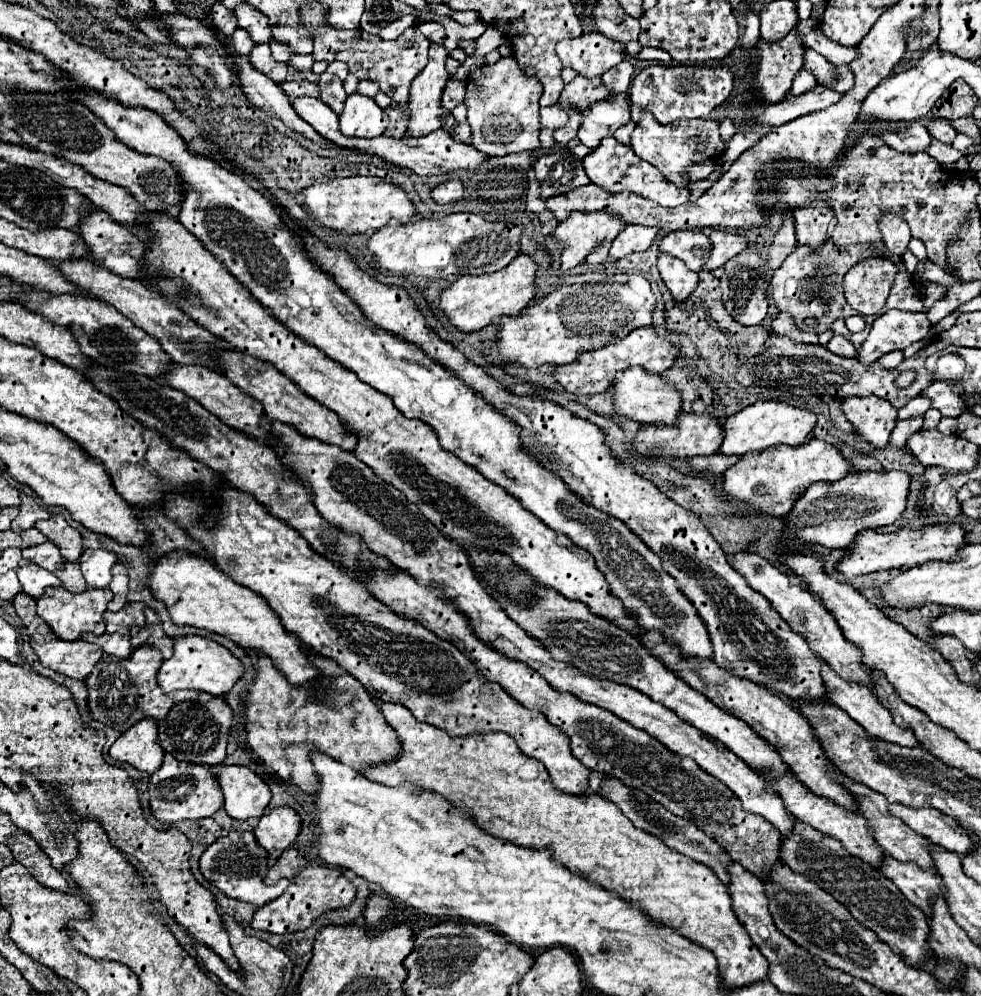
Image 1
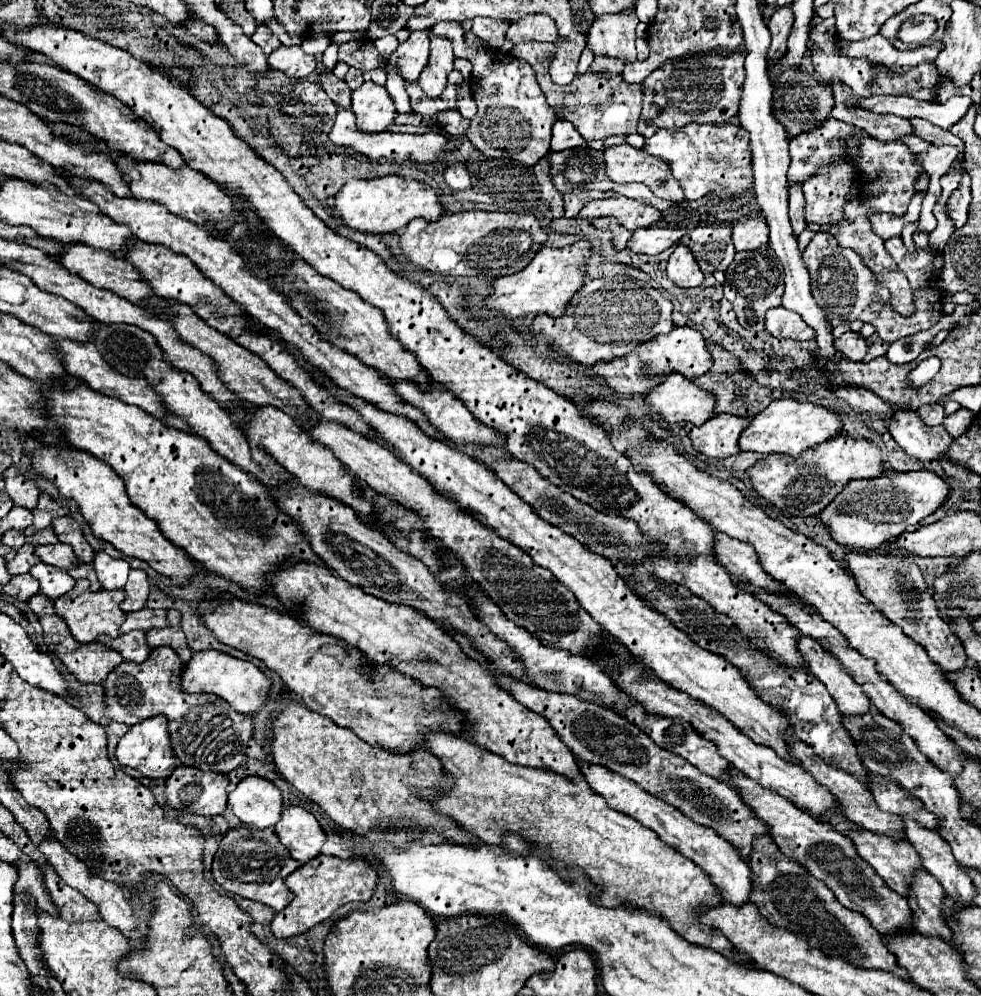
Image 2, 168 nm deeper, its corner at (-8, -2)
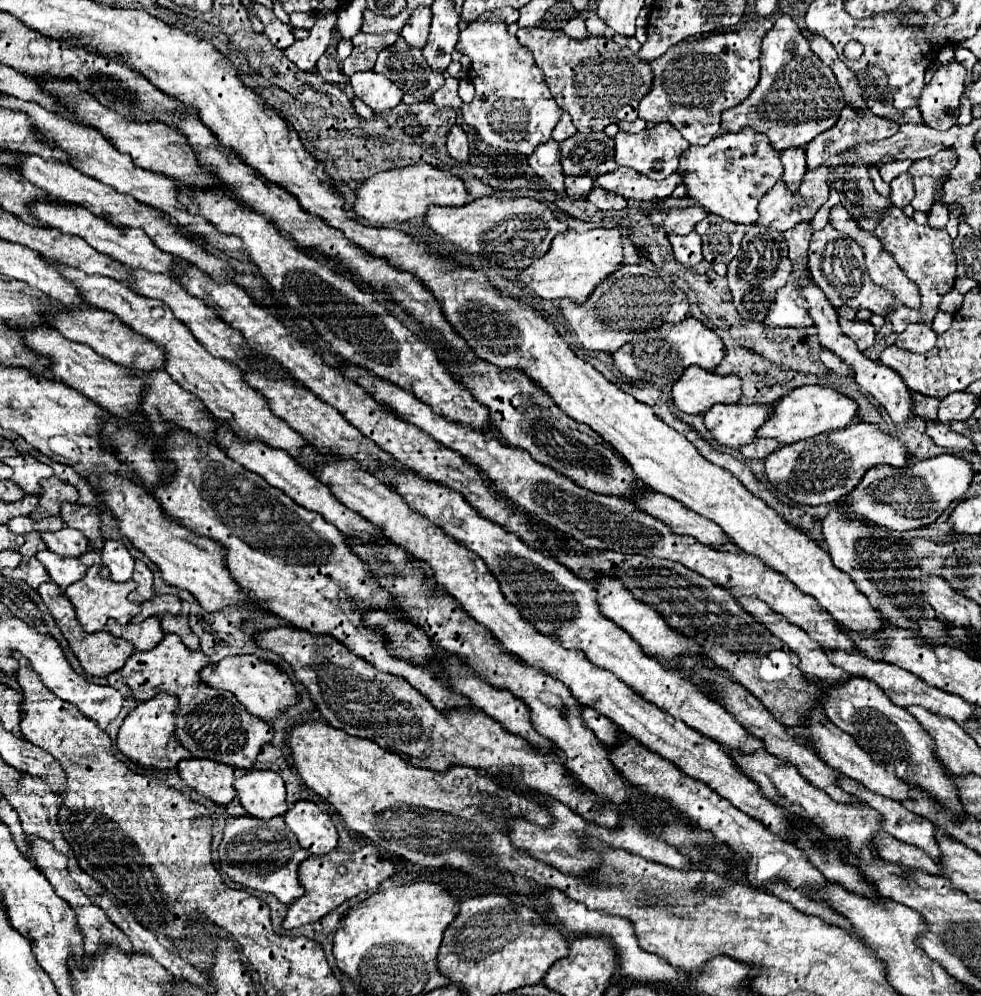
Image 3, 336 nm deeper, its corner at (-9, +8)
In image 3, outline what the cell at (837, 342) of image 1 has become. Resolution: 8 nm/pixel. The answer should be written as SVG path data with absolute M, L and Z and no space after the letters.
M839 317L839 325L841 325L841 333L847 335L849 339L853 339L859 351L865 351L873 345L877 331L869 321L847 321L847 319Z

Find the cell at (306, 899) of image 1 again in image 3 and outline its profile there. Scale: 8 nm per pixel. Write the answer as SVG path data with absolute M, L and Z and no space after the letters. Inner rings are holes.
M363 847L359 853L343 853L343 851L331 851L327 855L311 855L299 865L299 881L305 887L305 895L299 897L289 905L287 917L283 921L285 929L295 929L307 923L315 923L321 917L325 917L329 911L339 907L341 903L349 901L351 897L367 891L377 891L377 887L393 877L395 865L391 859L385 859L375 847ZM345 865L347 873L341 875L341 867Z

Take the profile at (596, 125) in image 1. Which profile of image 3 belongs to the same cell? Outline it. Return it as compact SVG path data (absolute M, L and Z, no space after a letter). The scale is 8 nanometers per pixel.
M539 27L519 29L517 39L533 51L535 63L543 69L553 99L571 115L579 133L603 131L609 123L637 119L637 105L649 93L653 73L651 65L639 59L639 55L629 47L619 47L603 35L595 37L587 33L583 41L577 41L567 37L563 31Z

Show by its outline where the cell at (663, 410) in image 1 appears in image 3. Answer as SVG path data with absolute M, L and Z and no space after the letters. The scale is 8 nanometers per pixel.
M689 367L673 385L673 401L683 413L705 413L717 403L739 403L741 381L735 375L717 375L701 367Z

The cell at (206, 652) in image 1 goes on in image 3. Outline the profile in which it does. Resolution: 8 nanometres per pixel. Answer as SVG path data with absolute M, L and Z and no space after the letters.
M235 655L227 657L215 665L209 665L201 671L201 679L215 687L215 689L227 689L231 691L237 701L255 717L271 723L277 719L281 713L285 713L291 705L299 703L299 695L289 679L289 675L281 669L277 669L273 663L263 661L255 655Z

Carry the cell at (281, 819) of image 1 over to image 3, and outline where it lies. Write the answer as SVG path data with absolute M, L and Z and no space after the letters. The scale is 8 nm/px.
M297 801L283 815L287 827L297 835L299 845L311 853L329 853L337 847L337 829L327 813L311 801Z

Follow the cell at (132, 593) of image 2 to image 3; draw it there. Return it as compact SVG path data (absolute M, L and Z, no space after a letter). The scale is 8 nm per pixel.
M135 561L133 579L137 581L137 589L129 595L129 601L143 603L143 601L155 597L155 591L153 591L153 573L147 569L147 565L143 561Z

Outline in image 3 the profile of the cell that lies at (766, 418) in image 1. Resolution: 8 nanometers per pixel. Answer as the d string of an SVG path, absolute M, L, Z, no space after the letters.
M805 385L805 387L793 389L787 397L779 399L779 403L773 405L773 415L757 431L757 437L773 437L781 441L783 445L787 445L787 443L811 439L823 431L845 429L855 417L857 417L857 403L851 397L831 387Z

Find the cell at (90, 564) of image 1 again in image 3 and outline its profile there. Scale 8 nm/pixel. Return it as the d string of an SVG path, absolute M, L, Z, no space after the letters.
M121 539L105 541L101 557L103 557L103 565L109 567L113 581L127 581L127 579L131 579L135 559L129 555L129 549L125 547L125 543Z

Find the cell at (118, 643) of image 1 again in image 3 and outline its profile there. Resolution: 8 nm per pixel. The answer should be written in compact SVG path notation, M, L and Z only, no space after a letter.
M159 615L147 617L143 623L139 625L119 625L117 621L109 621L105 631L119 635L121 639L127 639L129 643L135 645L137 651L149 651L153 649L161 639L163 639L163 631L161 631L161 623L159 623Z

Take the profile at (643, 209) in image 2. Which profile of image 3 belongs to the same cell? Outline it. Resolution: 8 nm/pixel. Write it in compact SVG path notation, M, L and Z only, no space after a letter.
M617 167L611 173L605 173L603 177L595 179L597 185L601 185L605 191L613 191L623 195L629 201L657 201L667 199L673 189L683 183L683 173L673 173L671 177L663 181L651 181L649 177L643 177L635 169L629 167Z

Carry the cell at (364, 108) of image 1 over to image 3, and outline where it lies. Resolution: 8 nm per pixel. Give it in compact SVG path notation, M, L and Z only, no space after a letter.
M375 71L355 73L349 77L349 83L353 87L353 93L363 99L363 103L367 103L375 113L391 109L403 99L401 89L385 75L379 75Z

